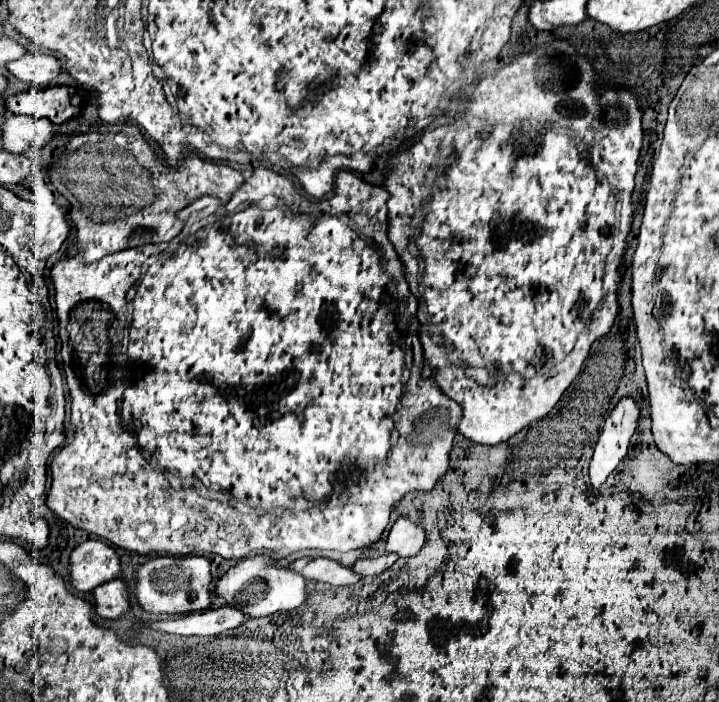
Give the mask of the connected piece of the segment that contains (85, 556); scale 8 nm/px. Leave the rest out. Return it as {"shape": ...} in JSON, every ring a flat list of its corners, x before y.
{"shape":[[89,539,71,553,71,585,75,589,93,591,117,577,121,577,121,559,111,545]]}

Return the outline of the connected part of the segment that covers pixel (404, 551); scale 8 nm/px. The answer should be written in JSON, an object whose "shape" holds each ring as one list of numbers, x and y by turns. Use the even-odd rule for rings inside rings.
{"shape":[[399,517,387,539,387,553,395,551,401,557,411,557,425,545,425,541,427,533,423,523,415,523,409,517]]}

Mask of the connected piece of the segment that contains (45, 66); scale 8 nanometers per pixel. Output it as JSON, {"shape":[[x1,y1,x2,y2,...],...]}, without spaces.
{"shape":[[29,53,17,61,7,63,7,69,21,81,27,81,35,87,45,87,63,73,61,61,47,53]]}

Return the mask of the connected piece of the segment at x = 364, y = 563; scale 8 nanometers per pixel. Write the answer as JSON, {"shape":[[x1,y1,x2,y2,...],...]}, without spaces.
{"shape":[[381,553,375,559,359,559,353,567,355,567,357,573,361,573,365,577,365,575,377,575,377,573,381,573,383,569,391,567,395,561,397,561,397,555,385,555,385,553]]}

